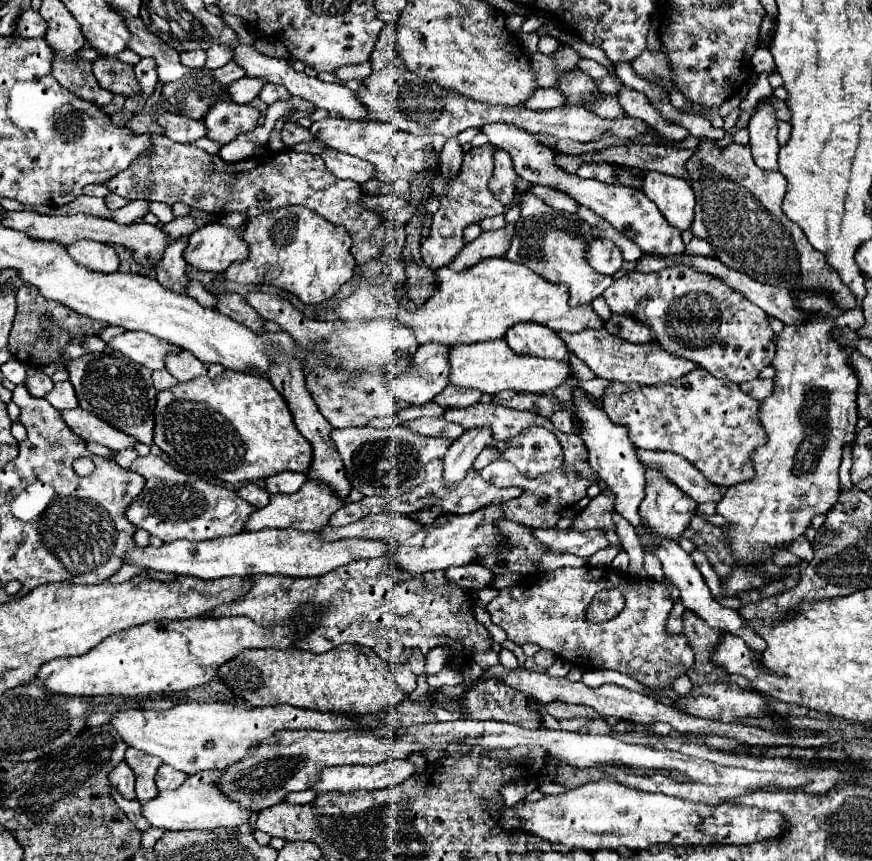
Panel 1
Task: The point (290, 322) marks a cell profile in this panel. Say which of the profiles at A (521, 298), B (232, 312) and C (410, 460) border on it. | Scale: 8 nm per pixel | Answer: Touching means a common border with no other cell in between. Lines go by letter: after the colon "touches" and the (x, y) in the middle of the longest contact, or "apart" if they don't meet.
A: touches (414, 336)
B: touches (253, 309)
C: touches (350, 427)

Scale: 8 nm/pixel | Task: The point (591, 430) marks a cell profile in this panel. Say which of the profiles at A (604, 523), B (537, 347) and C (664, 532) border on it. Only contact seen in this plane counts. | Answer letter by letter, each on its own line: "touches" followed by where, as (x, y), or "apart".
A: touches (614, 499)
B: apart
C: touches (642, 499)

